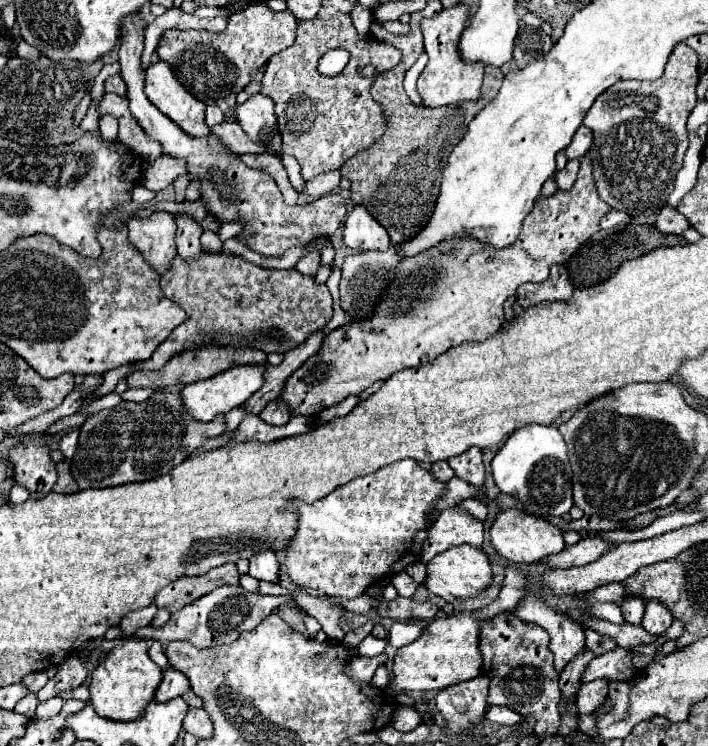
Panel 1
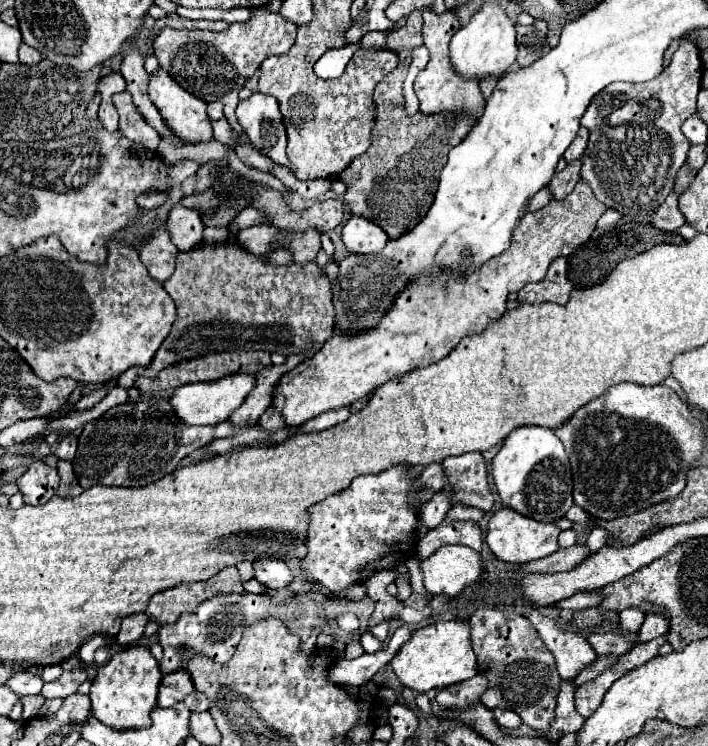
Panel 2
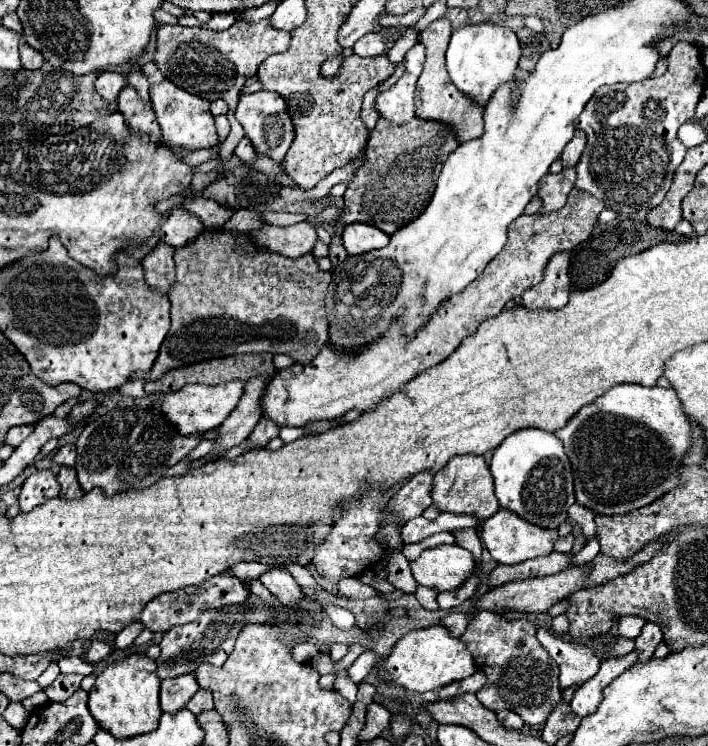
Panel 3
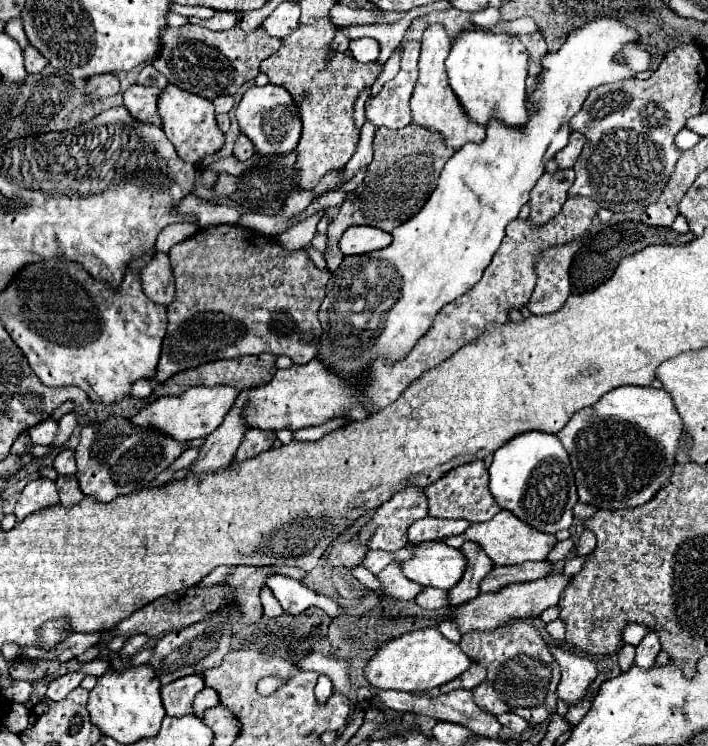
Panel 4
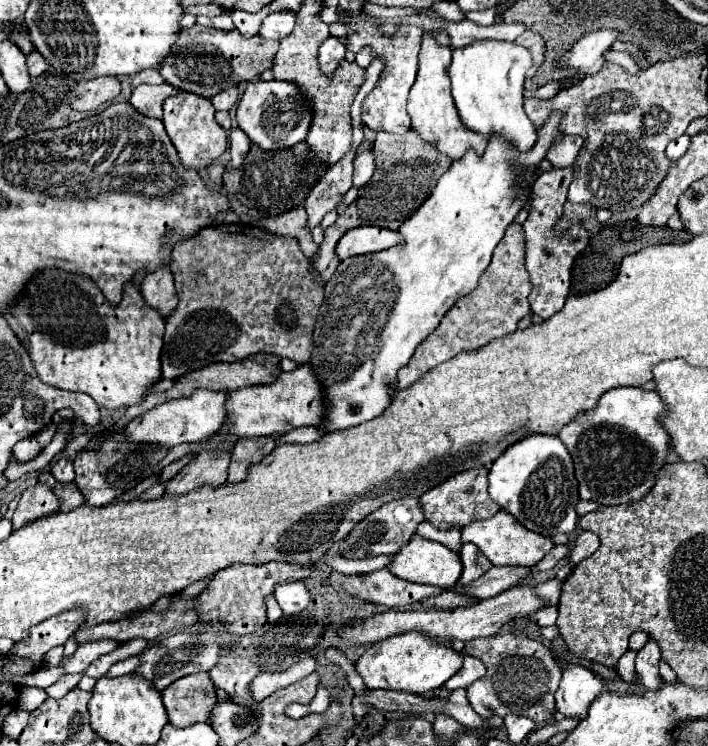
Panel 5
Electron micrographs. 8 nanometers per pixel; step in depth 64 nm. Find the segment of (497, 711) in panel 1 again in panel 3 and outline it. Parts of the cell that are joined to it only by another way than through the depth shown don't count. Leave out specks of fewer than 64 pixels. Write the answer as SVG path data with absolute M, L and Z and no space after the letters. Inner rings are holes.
M506 710L506 712L498 712L498 720L502 722L502 726L504 726L506 730L520 730L520 728L524 726L522 718L520 718L518 714L510 712L510 710Z

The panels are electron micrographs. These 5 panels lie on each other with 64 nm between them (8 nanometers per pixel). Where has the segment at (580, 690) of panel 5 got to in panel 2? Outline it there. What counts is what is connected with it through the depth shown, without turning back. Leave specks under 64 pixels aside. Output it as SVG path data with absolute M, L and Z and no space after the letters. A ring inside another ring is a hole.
M530 612L528 620L536 628L546 648L554 654L562 680L574 680L598 658L594 648L578 632L568 630L568 626L550 620L540 612Z

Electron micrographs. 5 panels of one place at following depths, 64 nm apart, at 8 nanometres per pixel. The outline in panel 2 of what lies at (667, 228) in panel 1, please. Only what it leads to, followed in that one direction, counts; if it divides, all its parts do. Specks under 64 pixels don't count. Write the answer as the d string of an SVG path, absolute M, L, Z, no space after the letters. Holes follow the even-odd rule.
M674 190L668 194L668 200L664 200L664 204L650 216L650 222L654 228L662 230L662 232L676 232L686 220L682 216L682 212L678 210L678 196Z

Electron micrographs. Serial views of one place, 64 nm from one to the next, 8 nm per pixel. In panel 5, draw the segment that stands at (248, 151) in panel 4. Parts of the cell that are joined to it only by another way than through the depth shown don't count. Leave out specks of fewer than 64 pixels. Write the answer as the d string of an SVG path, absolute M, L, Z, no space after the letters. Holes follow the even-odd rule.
M240 128L232 130L230 132L230 160L232 160L230 164L234 168L240 168L242 166L242 160L244 160L244 156L246 156L248 150L250 150L248 136Z

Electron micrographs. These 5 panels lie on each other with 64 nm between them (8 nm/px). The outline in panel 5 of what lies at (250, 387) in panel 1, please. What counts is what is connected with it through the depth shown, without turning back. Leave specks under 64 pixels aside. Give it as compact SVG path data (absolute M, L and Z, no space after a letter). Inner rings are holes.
M196 390L190 398L178 398L164 402L132 422L124 428L124 436L128 442L134 444L152 444L160 448L174 448L184 442L202 442L204 438L216 434L224 424L224 402L228 392L212 392L212 390Z

